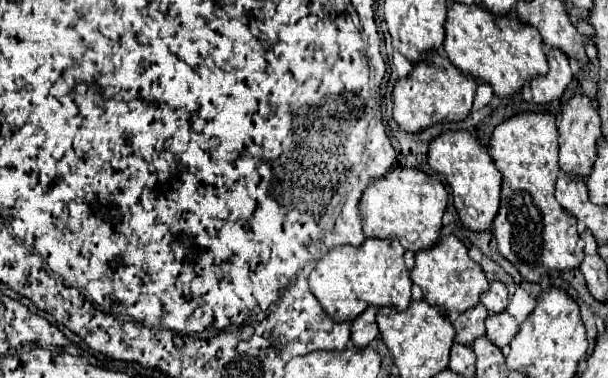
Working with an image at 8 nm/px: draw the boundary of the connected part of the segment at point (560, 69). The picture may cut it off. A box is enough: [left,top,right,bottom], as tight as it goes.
[530,47,572,103]

